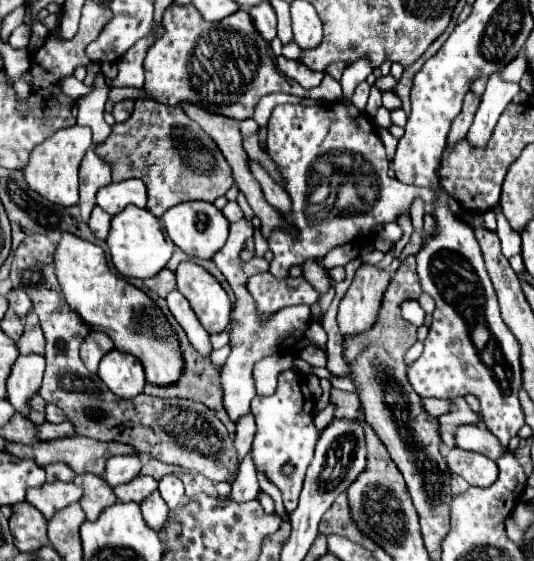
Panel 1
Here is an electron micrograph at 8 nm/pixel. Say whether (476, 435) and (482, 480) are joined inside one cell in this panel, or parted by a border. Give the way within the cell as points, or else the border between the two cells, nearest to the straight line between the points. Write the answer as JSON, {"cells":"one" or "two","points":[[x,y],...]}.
{"cells":"two","points":[[457,447],[465,451],[477,452],[478,454],[487,456],[488,458],[491,458],[492,460],[496,461]]}

